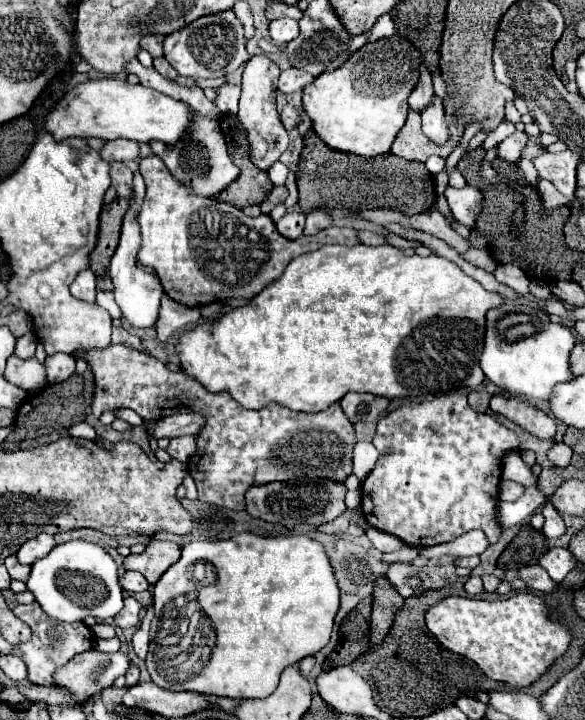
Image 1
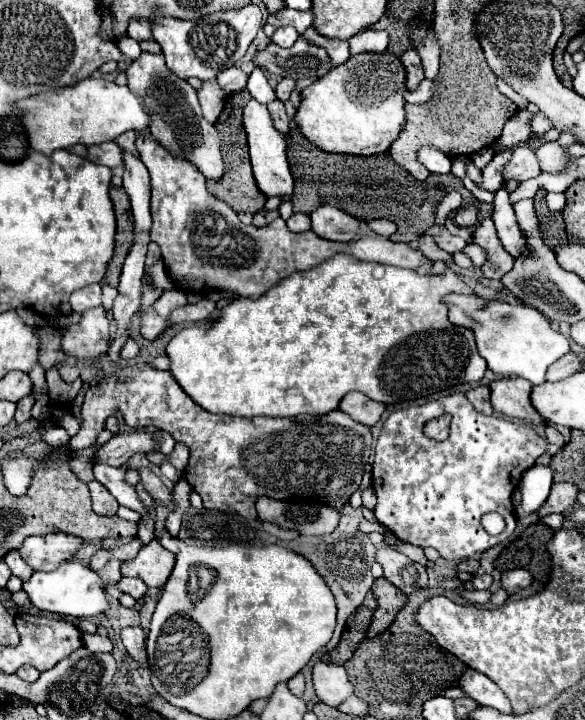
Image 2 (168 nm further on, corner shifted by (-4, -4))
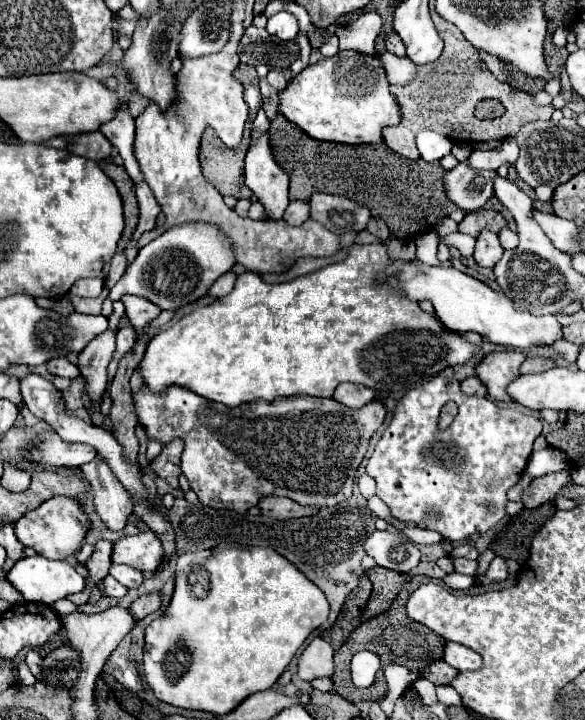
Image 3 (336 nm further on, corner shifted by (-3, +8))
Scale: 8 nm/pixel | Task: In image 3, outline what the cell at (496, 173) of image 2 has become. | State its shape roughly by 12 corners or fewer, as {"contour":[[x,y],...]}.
{"contour":[[459,162],[443,190],[461,210],[479,210],[493,196],[495,172]]}

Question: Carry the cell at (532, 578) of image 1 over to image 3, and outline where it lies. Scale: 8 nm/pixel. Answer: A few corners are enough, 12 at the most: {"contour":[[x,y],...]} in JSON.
{"contour":[[495,558],[483,576],[475,576],[477,584],[501,582],[507,578],[503,558]]}

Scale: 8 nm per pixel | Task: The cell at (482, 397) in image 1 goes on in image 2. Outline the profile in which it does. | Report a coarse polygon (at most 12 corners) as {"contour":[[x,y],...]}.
{"contour":[[478,386],[466,398],[482,414],[492,414],[490,388]]}

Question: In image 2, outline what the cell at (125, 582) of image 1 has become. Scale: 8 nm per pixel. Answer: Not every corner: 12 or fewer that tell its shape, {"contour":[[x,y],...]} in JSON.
{"contour":[[122,578],[116,584],[120,592],[136,600],[146,594],[140,578]]}

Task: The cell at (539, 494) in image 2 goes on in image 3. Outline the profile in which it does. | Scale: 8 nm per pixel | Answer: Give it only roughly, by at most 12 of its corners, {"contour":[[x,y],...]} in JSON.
{"contour":[[557,448],[533,452],[527,472],[533,478],[565,468]]}

